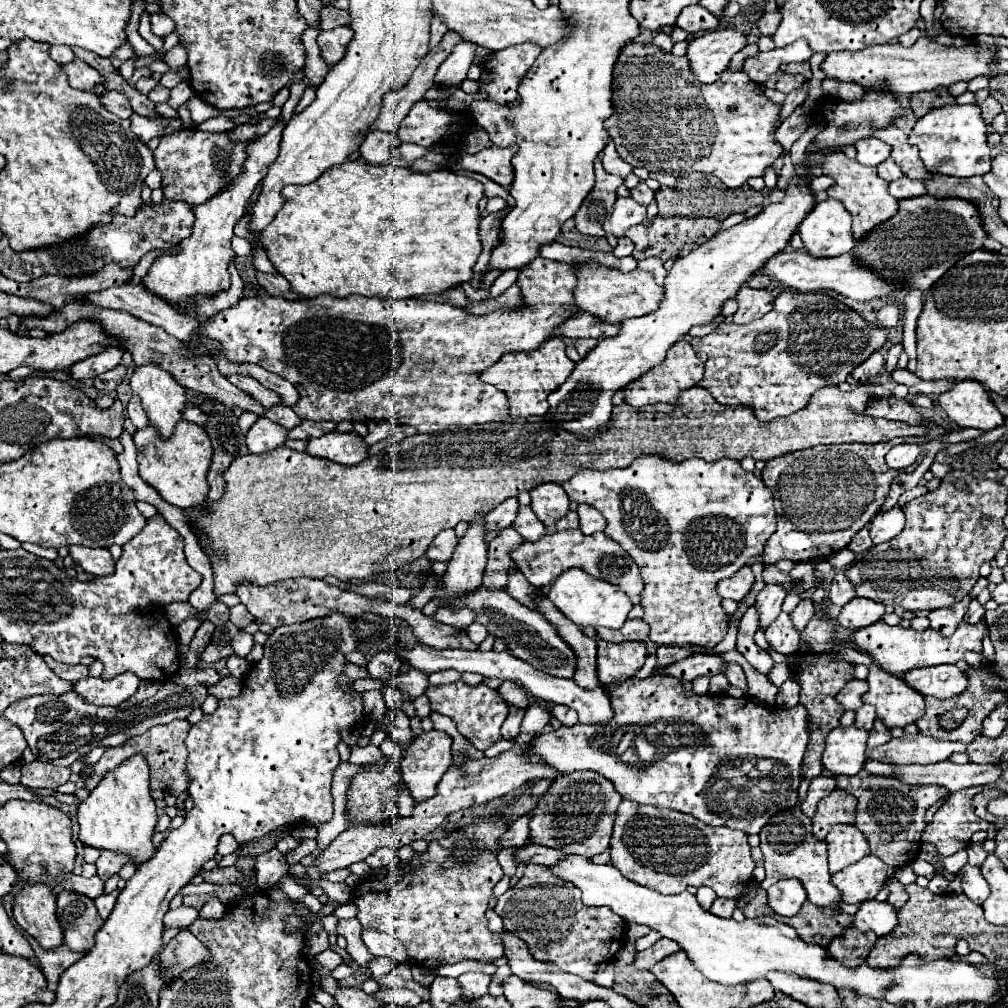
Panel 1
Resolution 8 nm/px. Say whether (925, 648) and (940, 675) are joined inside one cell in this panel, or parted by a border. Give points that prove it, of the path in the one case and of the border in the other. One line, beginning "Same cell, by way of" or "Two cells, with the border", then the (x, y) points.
Two cells, with the border (903, 676), (905, 676), (906, 673), (913, 672), (914, 669), (930, 668), (936, 665), (943, 664), (956, 664)

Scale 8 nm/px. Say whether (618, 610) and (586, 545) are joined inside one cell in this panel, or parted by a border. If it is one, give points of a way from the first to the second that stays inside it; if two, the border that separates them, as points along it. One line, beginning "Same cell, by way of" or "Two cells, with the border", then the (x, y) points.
Two cells, with the border (552, 584), (562, 573), (579, 567), (592, 575), (592, 577), (597, 577), (602, 581), (617, 585), (626, 593), (628, 599), (633, 604)

